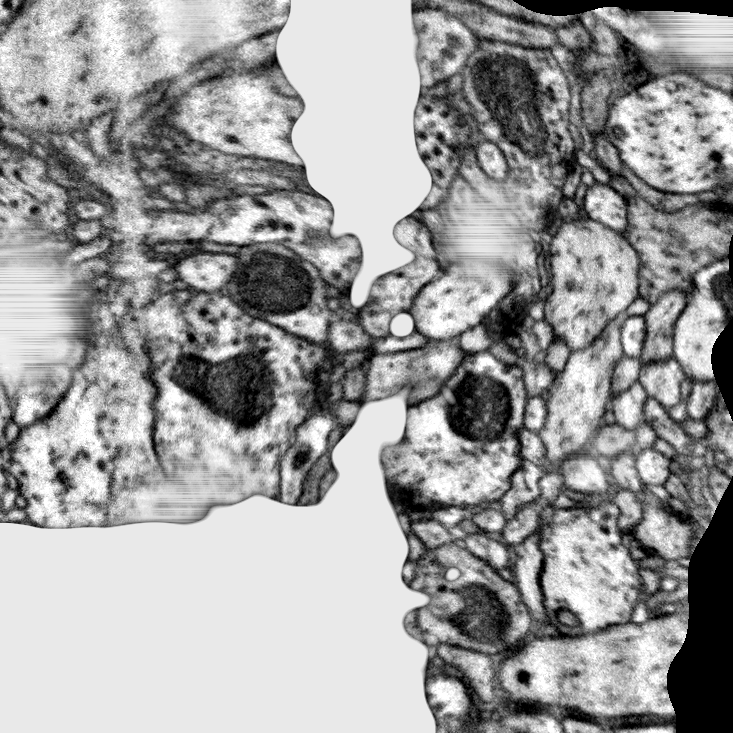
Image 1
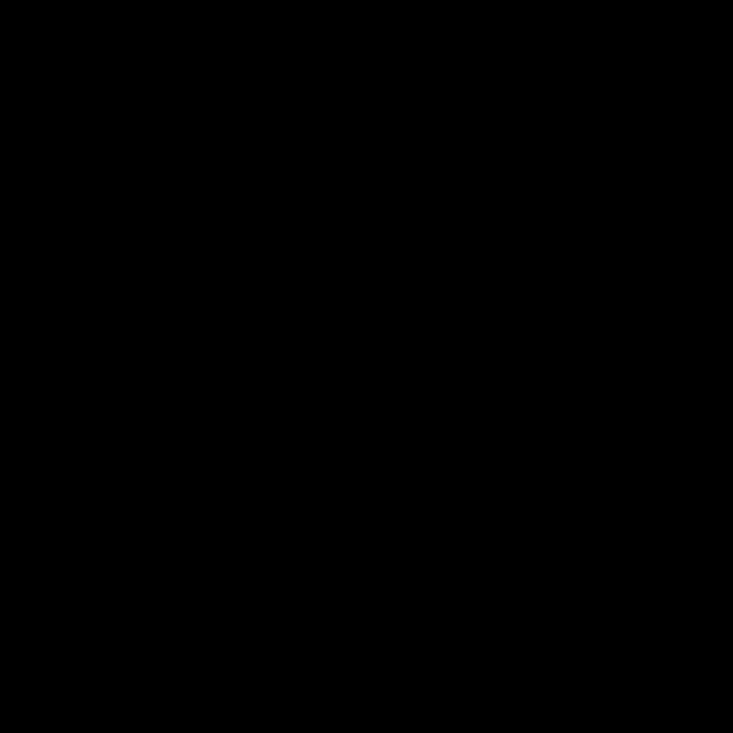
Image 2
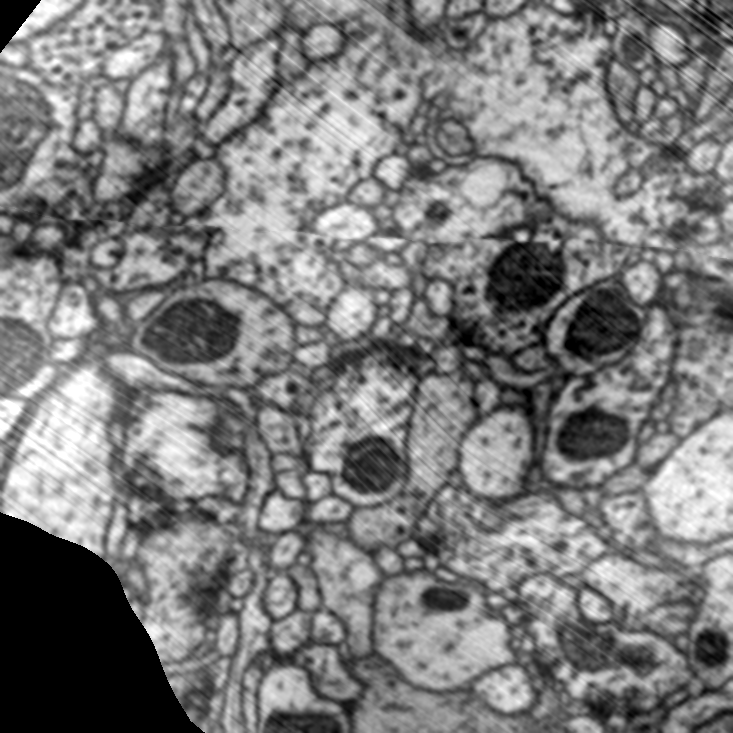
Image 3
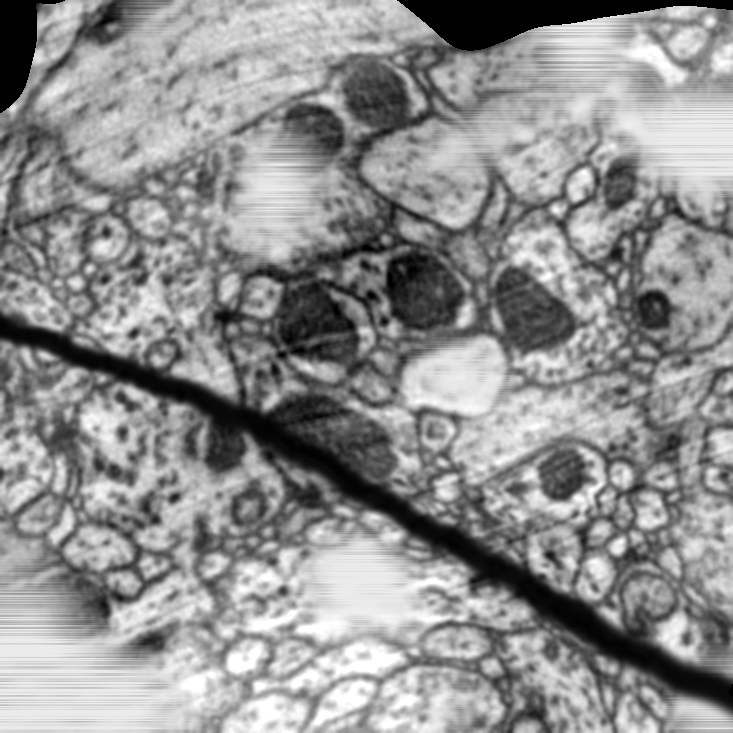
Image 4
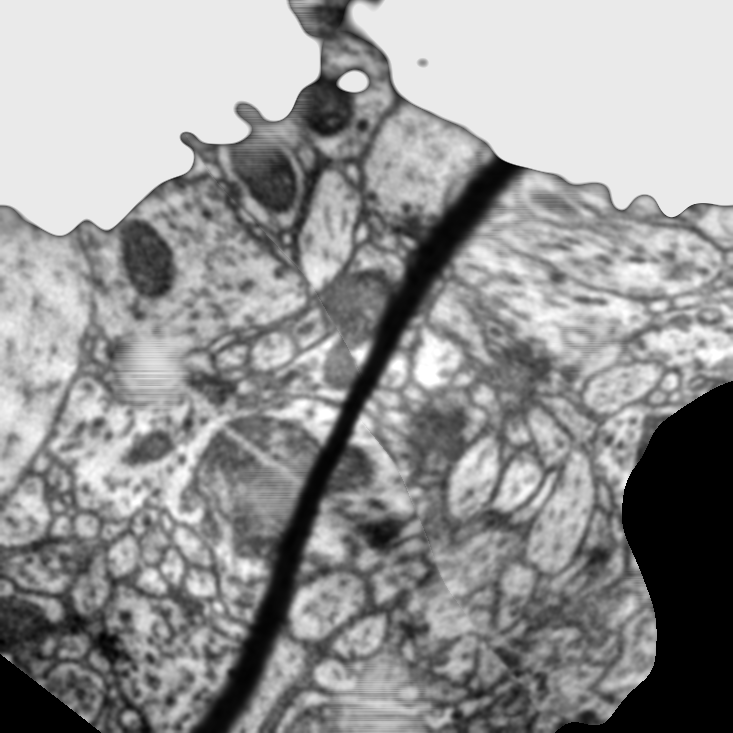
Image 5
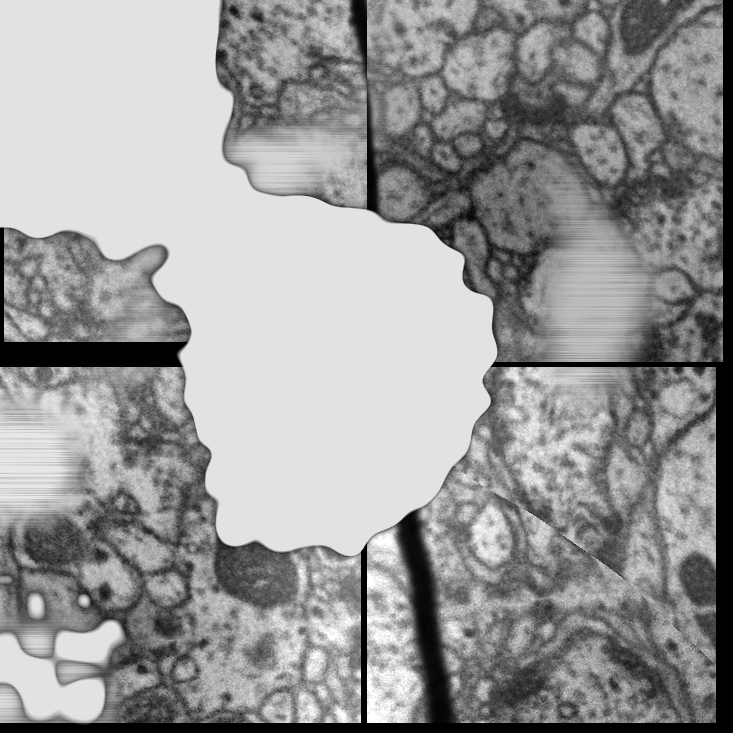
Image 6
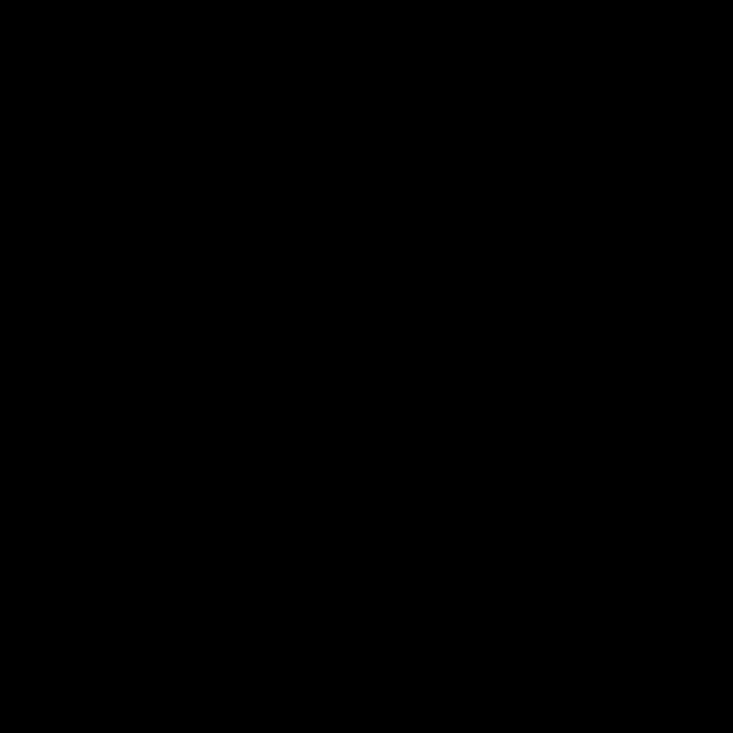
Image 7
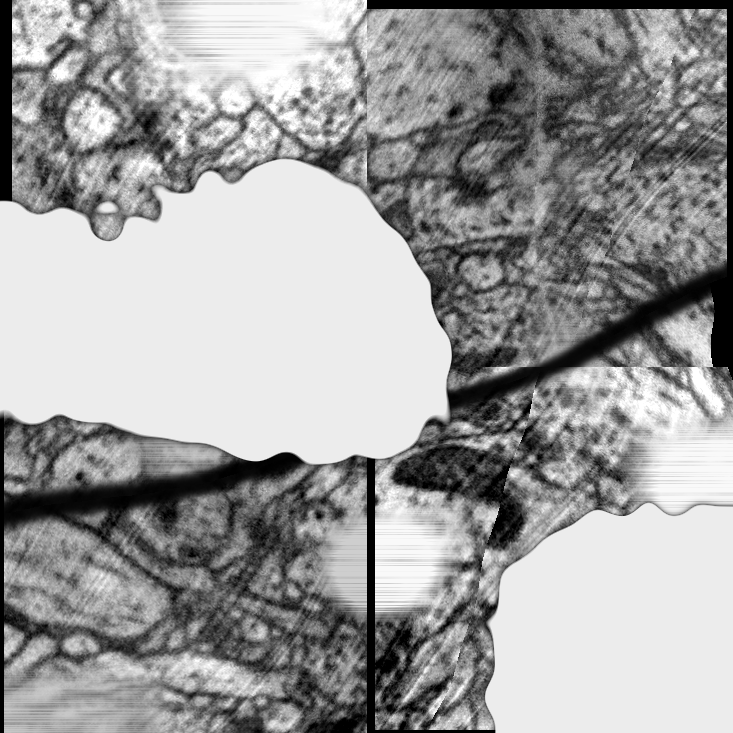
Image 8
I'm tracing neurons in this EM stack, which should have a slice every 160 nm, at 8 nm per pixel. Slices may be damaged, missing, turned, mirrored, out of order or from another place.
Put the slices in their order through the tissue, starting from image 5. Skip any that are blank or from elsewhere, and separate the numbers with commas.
5, 4, 3, 1, 8, 6

